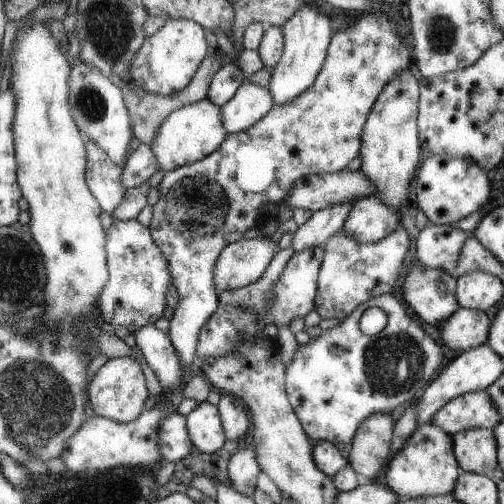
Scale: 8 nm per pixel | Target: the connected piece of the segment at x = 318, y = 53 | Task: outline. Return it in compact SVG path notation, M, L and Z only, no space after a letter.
M304 5L283 24L284 50L278 64L272 68L272 78L268 90L273 96L275 105L286 104L295 99L304 89L307 89L315 80L318 71L322 68L327 48L335 30L332 19L319 8L321 5Z

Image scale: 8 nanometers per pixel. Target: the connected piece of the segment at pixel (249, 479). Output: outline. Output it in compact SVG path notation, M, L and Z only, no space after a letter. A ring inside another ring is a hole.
M240 445L239 450L230 458L228 469L232 487L241 495L252 497L257 489L258 473L261 471L255 459L255 451Z

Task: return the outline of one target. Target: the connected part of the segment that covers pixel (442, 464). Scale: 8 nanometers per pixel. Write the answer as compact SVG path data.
M424 423L387 464L381 481L400 497L427 497L452 493L462 472L454 452L453 435L432 423Z

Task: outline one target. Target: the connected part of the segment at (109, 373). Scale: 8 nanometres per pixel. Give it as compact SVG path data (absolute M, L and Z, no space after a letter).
M132 356L112 358L94 374L87 396L95 414L118 423L133 422L143 414L150 394L140 364Z

